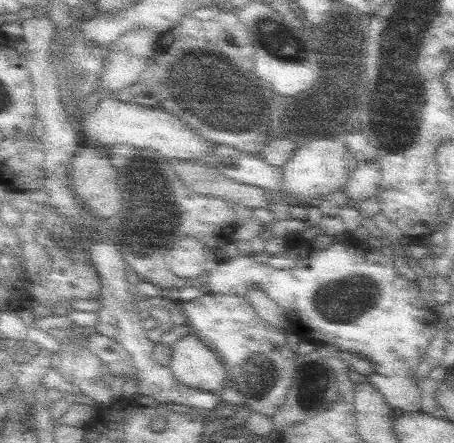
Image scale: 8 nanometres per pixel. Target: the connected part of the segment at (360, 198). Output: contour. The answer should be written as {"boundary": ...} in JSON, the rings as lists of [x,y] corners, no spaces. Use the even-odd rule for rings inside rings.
{"boundary":[[[378,160],[358,162],[357,168],[350,174],[344,191],[349,197],[349,205],[360,209],[361,203],[375,197],[380,188],[381,167]]]}

